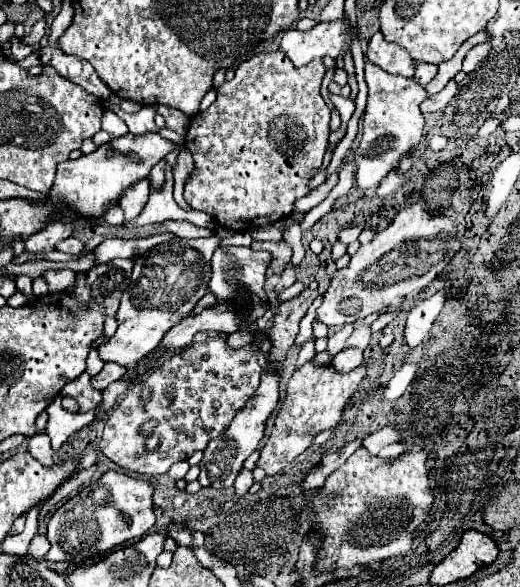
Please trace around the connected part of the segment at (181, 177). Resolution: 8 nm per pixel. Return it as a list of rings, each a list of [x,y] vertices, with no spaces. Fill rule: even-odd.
[[[181,149],[179,159],[177,159],[177,165],[173,169],[173,177],[175,177],[175,201],[185,211],[191,211],[191,207],[183,201],[183,195],[181,193],[183,193],[185,179],[191,175],[191,171],[193,171],[193,157],[191,157],[191,153],[187,149]]]

